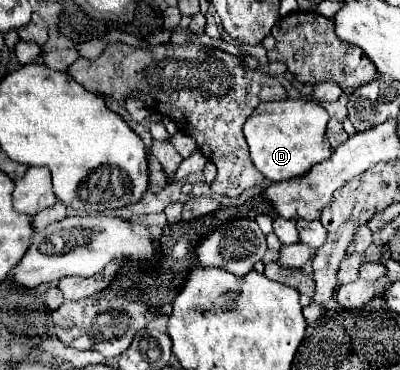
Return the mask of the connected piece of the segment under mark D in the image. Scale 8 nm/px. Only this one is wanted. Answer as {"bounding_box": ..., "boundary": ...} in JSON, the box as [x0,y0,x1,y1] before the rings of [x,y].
{"bounding_box":[244,100,332,182],"boundary":[[[282,100],[262,102],[244,124],[244,136],[250,146],[254,166],[272,182],[302,178],[310,168],[328,160],[332,150],[326,136],[328,112],[314,100]]]}

